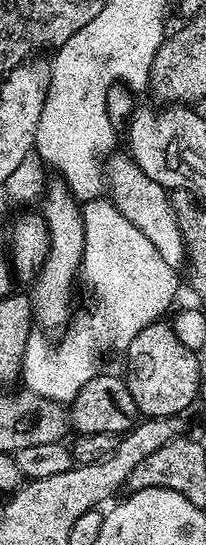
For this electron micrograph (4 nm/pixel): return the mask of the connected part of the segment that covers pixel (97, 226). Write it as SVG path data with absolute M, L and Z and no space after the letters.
M103 200L81 205L85 246L79 277L93 292L97 313L74 316L58 345L53 346L41 331L33 331L27 339L20 380L24 388L52 401L71 403L102 368L101 352L120 341L128 342L152 321L162 320L174 308L173 300L177 297L178 270L167 267L155 243L120 213L112 200Z

